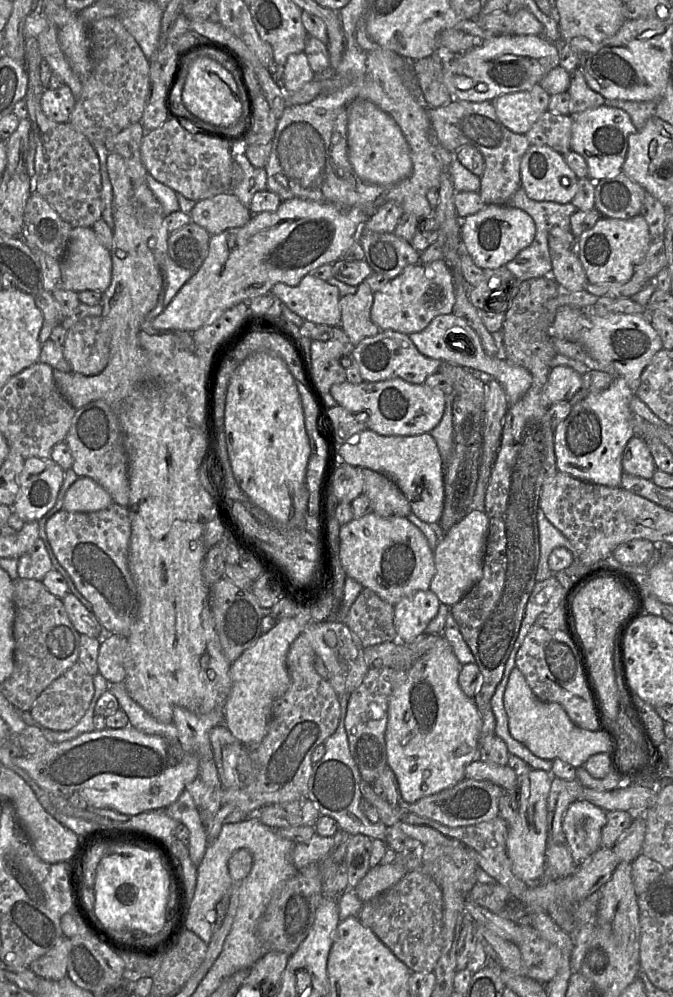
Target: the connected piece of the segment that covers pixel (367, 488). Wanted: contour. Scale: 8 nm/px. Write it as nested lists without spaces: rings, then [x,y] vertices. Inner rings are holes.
[[[364,467],[359,470],[364,482],[362,494],[369,498],[374,513],[383,517],[407,517],[412,513],[408,499],[388,476]]]

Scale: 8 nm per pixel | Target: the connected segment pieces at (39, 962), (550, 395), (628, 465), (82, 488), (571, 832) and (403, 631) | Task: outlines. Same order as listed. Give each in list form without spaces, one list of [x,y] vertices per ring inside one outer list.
[[[64,935],[46,954],[30,964],[31,971],[39,978],[58,981],[67,976],[70,938]]]
[[[569,366],[551,369],[542,390],[544,404],[549,407],[560,401],[570,401],[582,386],[582,375]]]
[[[634,435],[627,443],[622,456],[623,472],[651,480],[656,470],[654,459],[646,441]]]
[[[80,477],[67,490],[62,510],[97,512],[111,504],[111,496],[101,485],[89,477]]]
[[[578,799],[563,816],[562,828],[577,867],[601,847],[606,812],[591,802]]]
[[[430,589],[417,591],[394,605],[394,625],[397,638],[411,643],[424,633],[438,612],[440,601]]]

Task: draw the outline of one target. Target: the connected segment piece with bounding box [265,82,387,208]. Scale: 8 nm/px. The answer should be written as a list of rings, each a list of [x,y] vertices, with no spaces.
[[[352,82],[346,87],[334,91],[329,94],[320,94],[311,102],[299,105],[286,105],[282,116],[278,120],[276,131],[272,140],[271,152],[265,166],[267,173],[267,190],[272,191],[280,196],[283,200],[292,198],[303,198],[319,202],[331,202],[345,208],[366,206],[366,202],[373,202],[384,190],[385,185],[378,185],[361,180],[354,172],[348,157],[347,143],[347,125],[348,125],[348,110],[352,103],[352,92],[348,92],[348,88],[352,86]]]

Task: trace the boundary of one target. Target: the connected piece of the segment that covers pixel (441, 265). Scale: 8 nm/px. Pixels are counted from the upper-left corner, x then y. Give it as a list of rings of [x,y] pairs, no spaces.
[[[444,259],[408,265],[382,289],[374,292],[370,318],[380,330],[411,334],[424,330],[439,315],[451,314],[455,304],[454,276]]]

